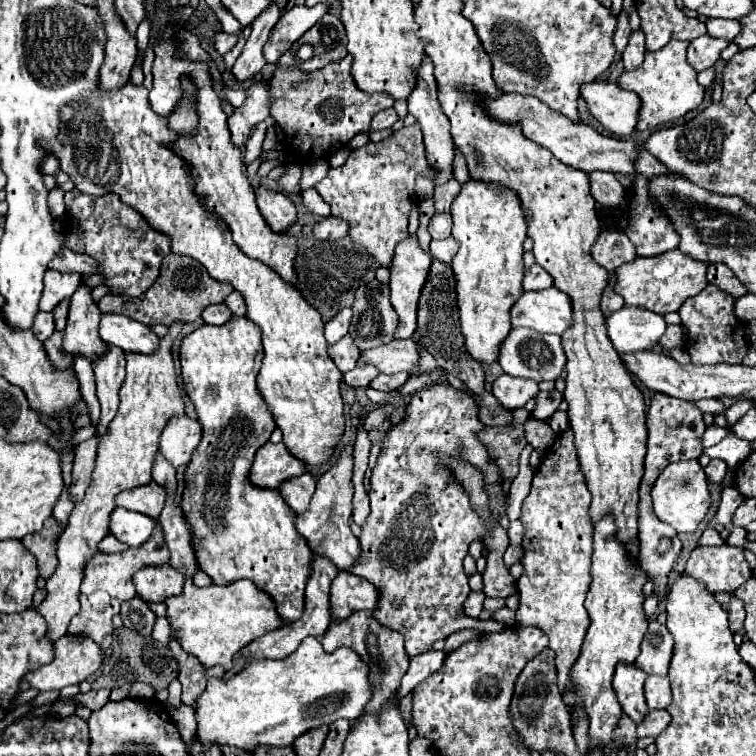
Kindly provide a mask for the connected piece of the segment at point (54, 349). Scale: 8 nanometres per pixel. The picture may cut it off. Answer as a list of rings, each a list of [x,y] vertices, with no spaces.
[[[54,332],[46,342],[44,342],[44,350],[48,360],[52,362],[52,366],[56,370],[64,370],[72,366],[72,356],[68,356],[68,352],[62,348],[62,332]]]

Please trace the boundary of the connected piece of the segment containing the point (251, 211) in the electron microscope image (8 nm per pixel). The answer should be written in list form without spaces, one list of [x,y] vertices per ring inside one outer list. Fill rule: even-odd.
[[[174,36],[166,38],[164,42],[160,42],[154,52],[156,52],[156,60],[154,66],[174,66],[178,70],[174,72],[164,72],[164,70],[154,70],[152,66],[152,74],[154,74],[154,88],[150,90],[150,106],[156,114],[160,116],[168,116],[174,110],[174,104],[178,104],[178,96],[182,96],[180,90],[180,76],[182,74],[190,74],[198,88],[200,88],[200,96],[198,96],[198,136],[194,136],[194,140],[186,140],[184,136],[180,136],[174,144],[174,150],[178,152],[178,156],[182,156],[186,162],[192,164],[192,174],[196,178],[196,192],[202,196],[204,204],[210,206],[210,212],[218,214],[220,218],[224,218],[224,222],[230,226],[230,232],[234,236],[234,242],[240,246],[240,250],[244,254],[248,254],[250,258],[262,260],[268,266],[272,266],[274,270],[278,270],[282,274],[284,280],[296,284],[294,280],[294,256],[296,256],[296,240],[284,234],[276,234],[270,230],[270,226],[264,222],[258,206],[256,206],[256,196],[252,186],[246,180],[244,174],[244,162],[242,162],[242,150],[238,146],[234,146],[230,142],[230,132],[228,132],[228,116],[222,110],[222,102],[216,96],[216,92],[212,90],[212,78],[208,72],[208,66],[204,62],[190,62],[190,60],[176,60],[174,58]],[[162,78],[172,78],[172,80],[162,80]],[[166,90],[172,98],[166,98]]]

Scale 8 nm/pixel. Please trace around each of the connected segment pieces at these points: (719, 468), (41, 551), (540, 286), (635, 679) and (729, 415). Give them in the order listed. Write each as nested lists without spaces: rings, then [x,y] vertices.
[[[714,458],[714,460],[710,460],[710,464],[704,468],[704,472],[706,472],[706,476],[708,476],[712,482],[720,484],[722,478],[724,478],[724,474],[726,474],[726,468],[728,468],[728,466],[726,466],[724,460]]]
[[[50,516],[44,522],[42,532],[36,534],[28,534],[22,538],[22,544],[34,554],[36,562],[38,562],[38,572],[42,578],[50,578],[52,572],[56,572],[56,540],[60,536],[60,532],[64,532],[64,524],[58,522],[54,516]]]
[[[534,264],[534,266],[530,266],[526,270],[522,286],[524,286],[526,292],[530,292],[530,290],[544,290],[544,288],[552,286],[552,278],[550,278],[550,274],[544,268],[540,268],[538,264]]]
[[[618,664],[614,674],[614,692],[618,696],[618,702],[622,710],[634,720],[642,722],[642,718],[648,712],[646,700],[644,700],[644,680],[648,674],[638,668],[636,664]]]
[[[738,400],[738,402],[732,404],[730,408],[726,408],[724,416],[726,416],[726,420],[728,420],[728,428],[732,428],[750,408],[752,408],[752,402],[750,402],[750,400]]]

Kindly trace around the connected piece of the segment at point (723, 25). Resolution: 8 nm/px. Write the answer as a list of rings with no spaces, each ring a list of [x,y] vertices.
[[[710,18],[706,20],[708,26],[708,34],[714,38],[724,38],[728,42],[732,42],[740,32],[742,26],[738,20],[724,20],[724,18]]]

